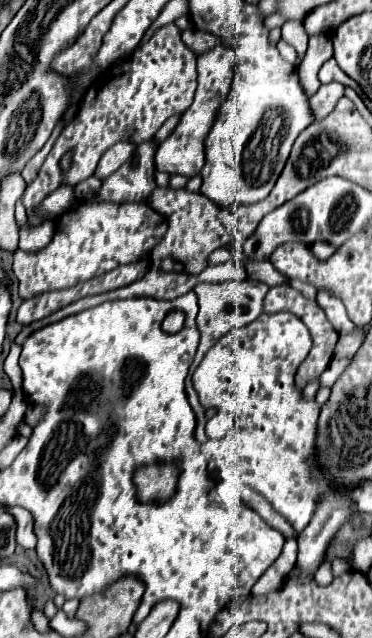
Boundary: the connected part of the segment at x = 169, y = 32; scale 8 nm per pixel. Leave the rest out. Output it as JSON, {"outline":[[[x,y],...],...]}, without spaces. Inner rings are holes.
{"outline":[[[166,24],[144,46],[140,46],[134,52],[134,56],[128,58],[128,62],[122,62],[122,74],[112,76],[98,90],[94,100],[90,100],[90,90],[86,92],[78,116],[62,130],[52,152],[42,164],[36,180],[26,188],[22,196],[26,214],[30,216],[32,224],[40,224],[40,218],[34,212],[36,206],[60,184],[74,186],[90,178],[94,174],[100,156],[110,146],[114,146],[114,142],[120,140],[142,142],[142,140],[150,140],[150,136],[154,134],[158,142],[162,142],[172,132],[172,128],[180,122],[180,114],[176,112],[184,112],[192,104],[194,92],[196,92],[196,54],[184,46],[176,24]],[[68,150],[74,150],[72,166],[66,174],[62,174],[58,162]]]}

